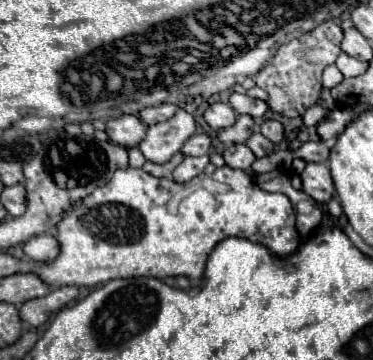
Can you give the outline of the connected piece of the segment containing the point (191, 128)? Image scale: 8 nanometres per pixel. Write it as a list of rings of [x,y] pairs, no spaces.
[[[177,110],[167,122],[149,126],[145,140],[139,144],[139,150],[149,162],[165,164],[175,152],[183,148],[189,136],[195,134],[195,120],[189,112]]]

